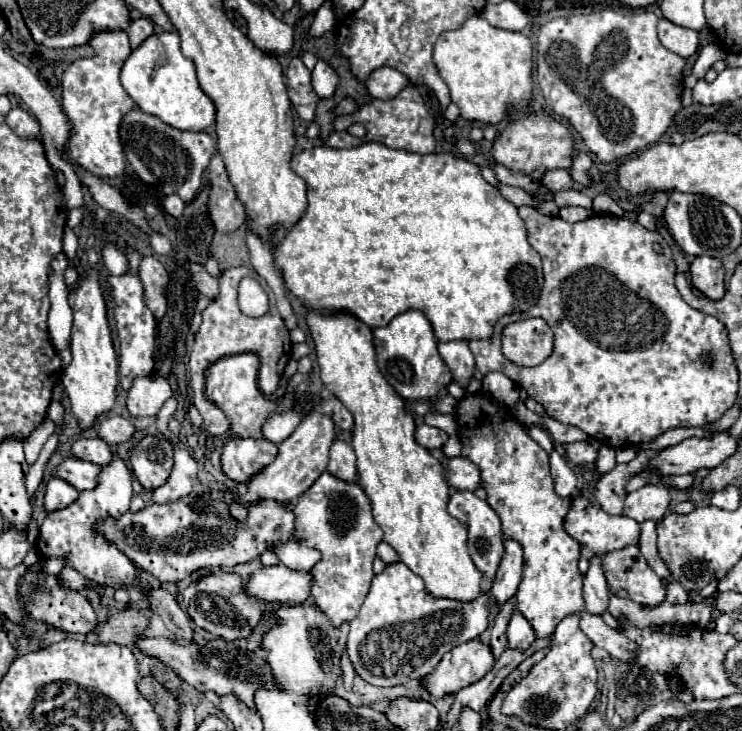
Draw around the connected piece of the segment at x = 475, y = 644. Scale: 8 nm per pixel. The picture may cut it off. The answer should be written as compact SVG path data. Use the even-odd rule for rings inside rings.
M471 639L443 655L435 671L425 677L425 687L433 697L457 693L463 687L485 677L485 673L491 671L493 663L495 657L491 647L479 639Z

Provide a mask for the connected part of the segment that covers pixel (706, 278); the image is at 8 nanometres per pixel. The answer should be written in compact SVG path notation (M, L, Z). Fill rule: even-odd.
M695 257L691 263L691 283L709 299L725 295L725 269L715 257Z

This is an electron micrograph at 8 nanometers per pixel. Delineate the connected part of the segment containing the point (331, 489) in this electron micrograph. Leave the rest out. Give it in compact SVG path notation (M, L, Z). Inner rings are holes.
M323 473L305 493L297 497L293 511L297 517L297 539L323 553L323 559L311 569L315 579L311 589L315 605L335 627L341 627L359 615L363 599L367 597L367 587L373 575L371 563L375 547L383 539L383 531L373 521L371 503L361 485L345 483L329 473Z

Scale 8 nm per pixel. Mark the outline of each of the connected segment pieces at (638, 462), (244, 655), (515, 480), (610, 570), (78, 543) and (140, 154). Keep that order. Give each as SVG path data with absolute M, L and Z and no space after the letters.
M641 451L631 463L617 465L613 471L603 475L597 481L595 487L595 499L601 505L601 509L609 515L621 515L623 513L623 501L625 501L625 483L633 477L635 471L645 471L643 463L647 463L647 455L655 455L655 451Z
M147 637L139 641L141 651L147 651L147 655L155 655L157 659L163 659L183 681L193 685L197 691L213 691L217 695L235 695L239 697L251 711L255 709L253 695L257 689L275 689L275 677L271 673L271 667L267 665L265 649L261 647L261 639L257 637L253 641L251 649L237 647L229 641L215 639L205 645L187 643L181 645L175 639L163 639L163 637Z
M477 393L461 399L457 405L457 423L463 443L463 455L469 457L481 469L483 487L487 489L487 503L499 515L503 535L505 537L511 535L511 539L519 539L519 543L523 543L525 569L523 569L523 581L517 589L517 611L531 623L535 635L539 639L545 639L553 635L561 619L579 613L585 603L583 581L577 569L581 545L575 543L575 539L571 539L563 531L563 515L567 515L567 507L571 507L571 499L559 499L559 495L555 495L547 453L525 433L519 421L505 421L505 407L495 403L491 397Z
M627 545L617 551L607 551L599 555L599 559L611 593L627 591L635 603L651 607L665 601L665 587L643 559L639 547Z
M115 457L103 471L99 473L99 483L91 491L83 491L81 497L61 511L47 513L43 523L39 525L37 537L37 553L43 559L65 559L67 567L79 571L87 581L97 583L101 587L125 587L139 583L137 565L117 549L105 535L101 535L95 525L105 521L107 517L119 519L129 511L131 503L131 475L125 467L125 461Z
M139 107L129 111L121 123L119 135L123 139L125 157L131 167L141 175L141 179L149 185L163 185L165 195L179 195L185 203L189 203L203 181L203 171L209 165L209 159L215 155L217 145L205 131L181 131L167 123L163 123L155 115L143 113Z

